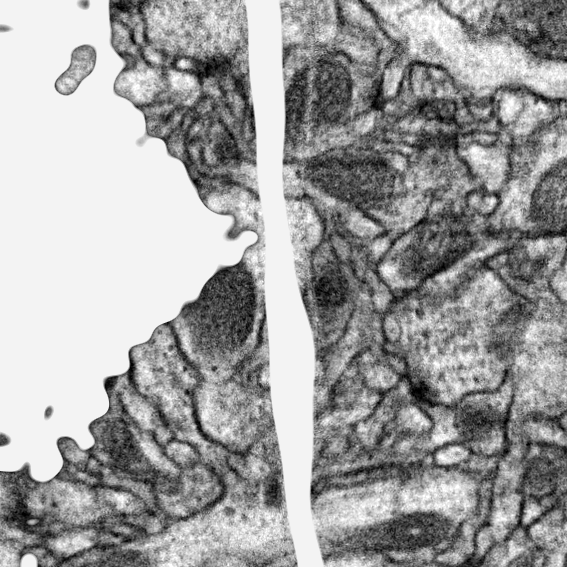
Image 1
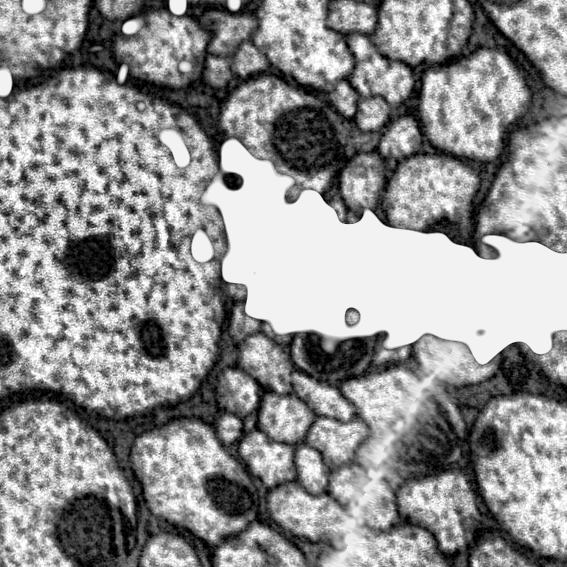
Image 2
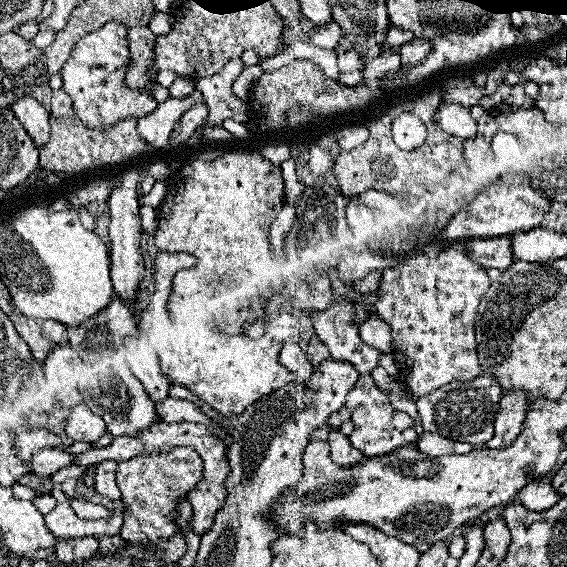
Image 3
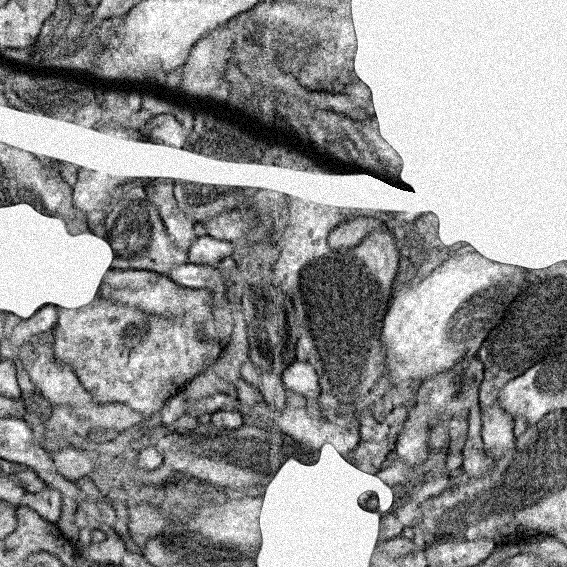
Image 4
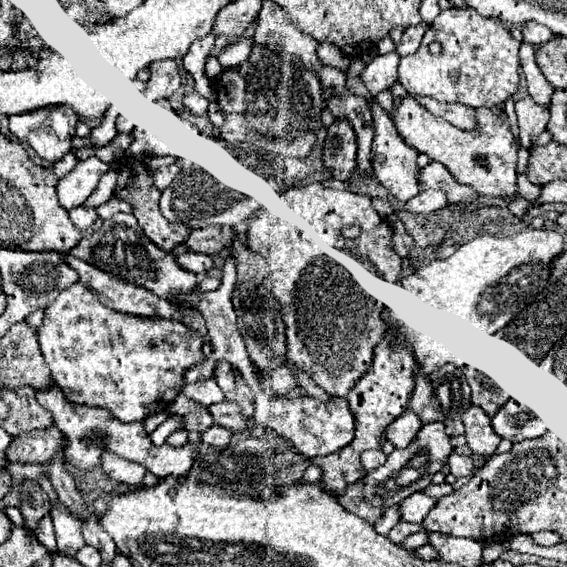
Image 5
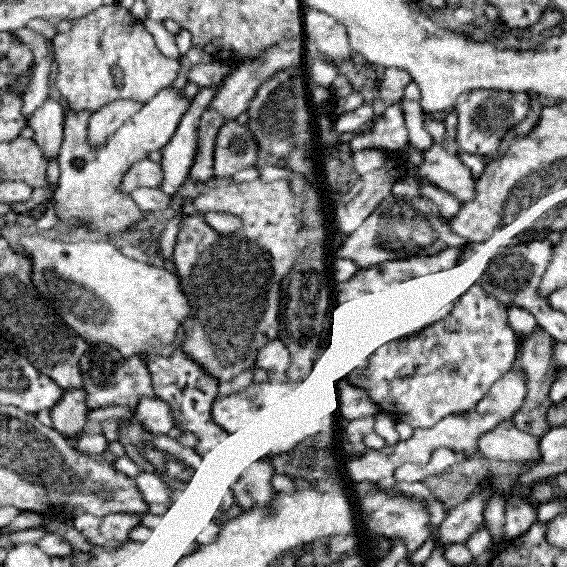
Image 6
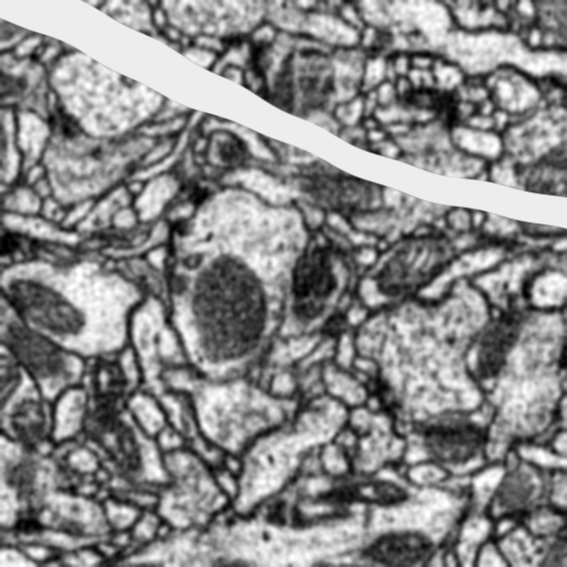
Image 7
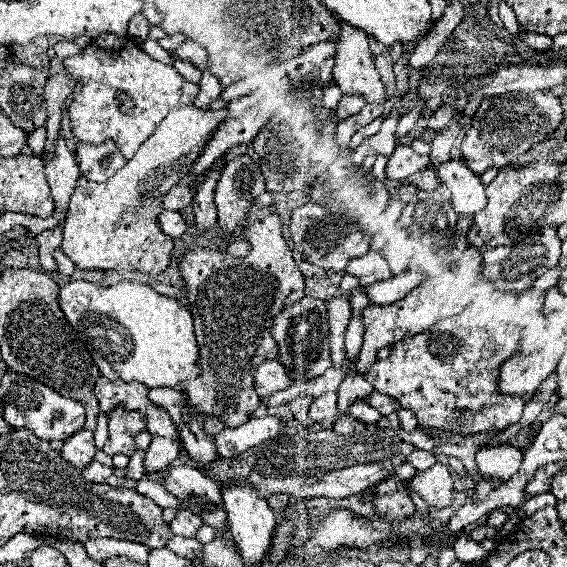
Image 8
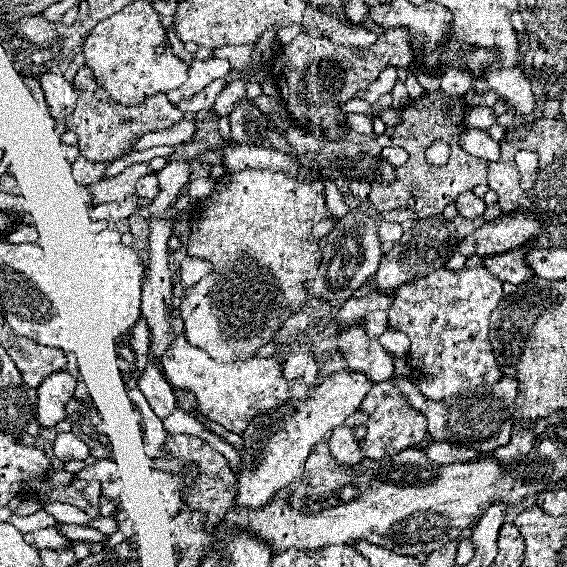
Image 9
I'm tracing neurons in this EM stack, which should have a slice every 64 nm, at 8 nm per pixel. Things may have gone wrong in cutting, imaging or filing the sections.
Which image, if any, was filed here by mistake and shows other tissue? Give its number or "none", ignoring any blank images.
2

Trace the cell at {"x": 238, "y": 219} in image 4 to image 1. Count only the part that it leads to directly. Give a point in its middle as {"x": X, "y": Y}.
{"x": 358, "y": 223}

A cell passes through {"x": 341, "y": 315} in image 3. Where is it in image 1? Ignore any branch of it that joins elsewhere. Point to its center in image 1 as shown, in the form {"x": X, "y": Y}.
{"x": 382, "y": 377}

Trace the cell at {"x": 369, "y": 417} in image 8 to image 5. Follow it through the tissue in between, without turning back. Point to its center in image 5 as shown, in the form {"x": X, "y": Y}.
{"x": 228, "y": 415}

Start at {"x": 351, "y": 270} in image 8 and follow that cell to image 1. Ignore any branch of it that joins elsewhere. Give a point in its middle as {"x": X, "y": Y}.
{"x": 374, "y": 248}

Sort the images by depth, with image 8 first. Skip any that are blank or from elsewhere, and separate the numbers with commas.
8, 4, 6, 5, 1, 7, 9, 3

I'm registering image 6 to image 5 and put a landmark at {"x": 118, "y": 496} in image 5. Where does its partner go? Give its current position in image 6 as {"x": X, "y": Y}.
{"x": 424, "y": 496}

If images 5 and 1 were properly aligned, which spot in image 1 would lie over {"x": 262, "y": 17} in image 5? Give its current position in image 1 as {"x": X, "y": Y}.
{"x": 337, "y": 25}

